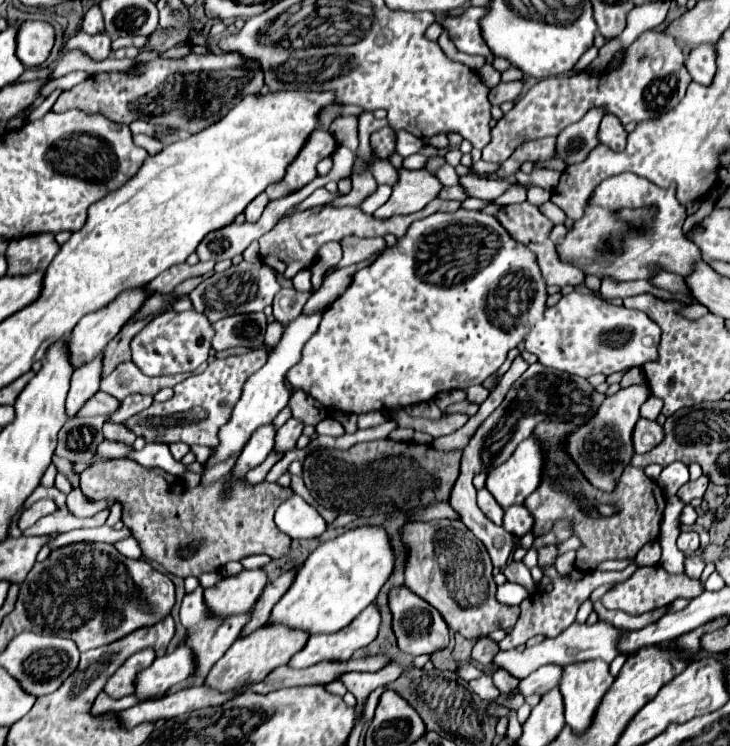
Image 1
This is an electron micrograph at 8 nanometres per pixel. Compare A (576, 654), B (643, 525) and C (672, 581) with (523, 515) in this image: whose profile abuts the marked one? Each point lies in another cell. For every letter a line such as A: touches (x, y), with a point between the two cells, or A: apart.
A: apart
B: touches (531, 514)
C: apart

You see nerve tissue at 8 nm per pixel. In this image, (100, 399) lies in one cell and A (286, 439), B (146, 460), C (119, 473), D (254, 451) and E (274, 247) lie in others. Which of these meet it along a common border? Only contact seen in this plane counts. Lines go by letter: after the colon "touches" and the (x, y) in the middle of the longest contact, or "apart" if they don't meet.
A: apart
B: apart
C: apart
D: apart
E: apart

